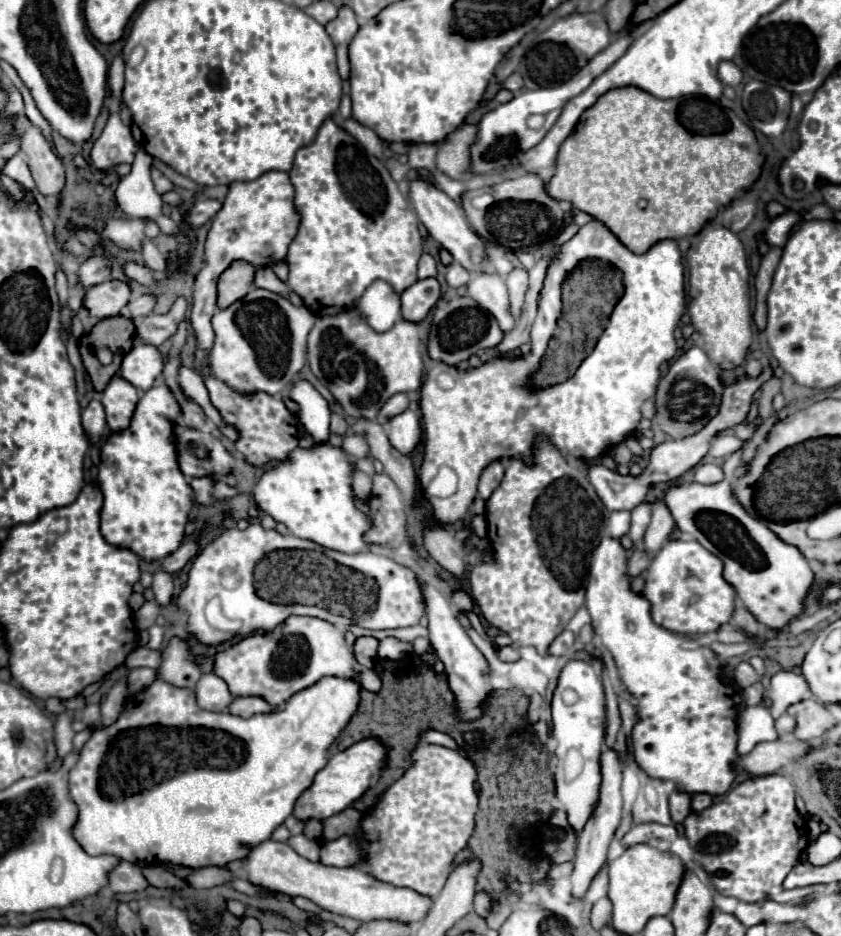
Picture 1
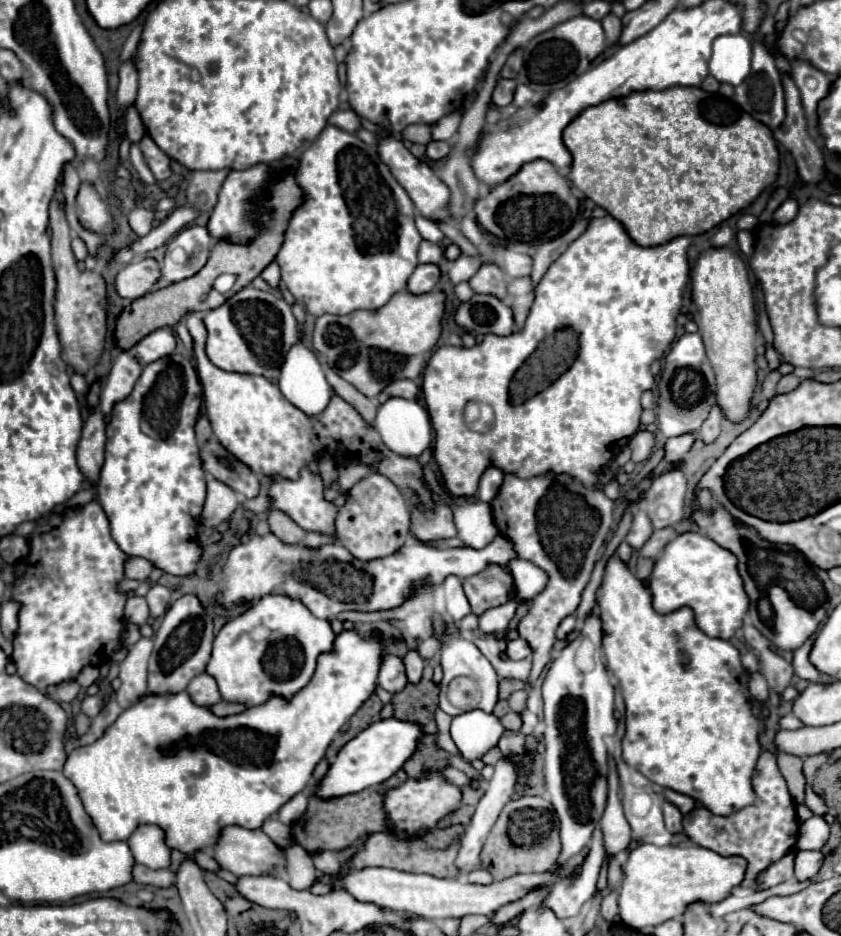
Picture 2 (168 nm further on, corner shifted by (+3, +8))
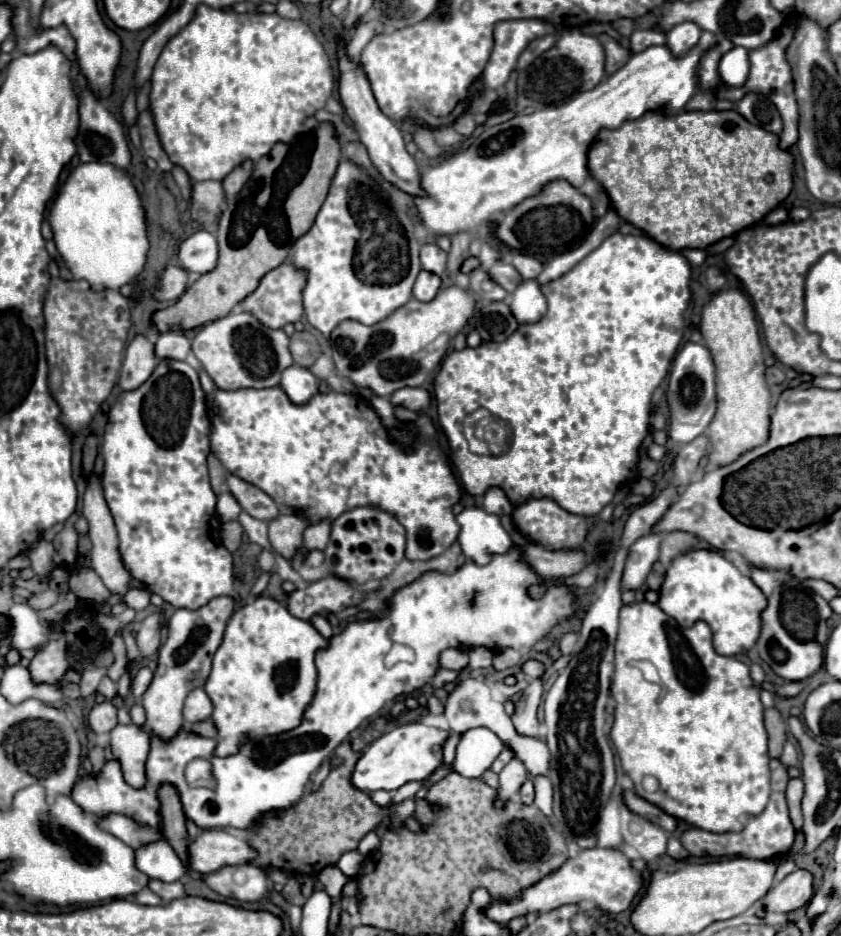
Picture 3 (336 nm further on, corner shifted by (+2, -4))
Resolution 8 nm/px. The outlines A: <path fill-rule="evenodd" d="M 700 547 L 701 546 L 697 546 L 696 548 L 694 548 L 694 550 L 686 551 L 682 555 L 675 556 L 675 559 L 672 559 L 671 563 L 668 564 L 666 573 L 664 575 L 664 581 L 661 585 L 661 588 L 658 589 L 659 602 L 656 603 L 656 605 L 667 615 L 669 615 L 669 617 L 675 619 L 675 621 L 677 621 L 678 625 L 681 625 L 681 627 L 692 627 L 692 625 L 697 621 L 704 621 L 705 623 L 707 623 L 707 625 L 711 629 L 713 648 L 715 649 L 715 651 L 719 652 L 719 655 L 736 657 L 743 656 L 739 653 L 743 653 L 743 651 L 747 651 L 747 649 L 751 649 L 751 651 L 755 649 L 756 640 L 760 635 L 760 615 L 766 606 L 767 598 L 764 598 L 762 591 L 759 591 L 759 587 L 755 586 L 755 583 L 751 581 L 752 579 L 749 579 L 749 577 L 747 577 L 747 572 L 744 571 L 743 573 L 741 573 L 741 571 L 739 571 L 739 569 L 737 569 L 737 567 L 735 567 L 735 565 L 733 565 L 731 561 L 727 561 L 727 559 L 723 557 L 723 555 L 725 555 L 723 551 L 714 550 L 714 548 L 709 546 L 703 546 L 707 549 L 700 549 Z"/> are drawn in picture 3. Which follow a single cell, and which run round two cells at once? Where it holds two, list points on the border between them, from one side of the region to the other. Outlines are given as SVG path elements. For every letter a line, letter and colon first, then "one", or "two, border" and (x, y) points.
A: one

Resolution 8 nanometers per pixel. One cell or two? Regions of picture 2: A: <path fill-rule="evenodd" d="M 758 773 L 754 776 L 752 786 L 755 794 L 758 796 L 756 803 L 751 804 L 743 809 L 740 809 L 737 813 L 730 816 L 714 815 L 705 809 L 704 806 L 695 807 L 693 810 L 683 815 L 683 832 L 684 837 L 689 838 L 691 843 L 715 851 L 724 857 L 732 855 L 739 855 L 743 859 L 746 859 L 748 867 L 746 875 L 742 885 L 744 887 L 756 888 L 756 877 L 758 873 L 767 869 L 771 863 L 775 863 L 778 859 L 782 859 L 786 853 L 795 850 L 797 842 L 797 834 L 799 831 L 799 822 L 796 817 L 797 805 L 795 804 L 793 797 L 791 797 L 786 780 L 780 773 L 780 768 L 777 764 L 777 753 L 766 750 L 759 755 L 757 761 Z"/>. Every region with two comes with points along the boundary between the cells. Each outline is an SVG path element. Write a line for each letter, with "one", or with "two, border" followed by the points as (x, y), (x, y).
A: one

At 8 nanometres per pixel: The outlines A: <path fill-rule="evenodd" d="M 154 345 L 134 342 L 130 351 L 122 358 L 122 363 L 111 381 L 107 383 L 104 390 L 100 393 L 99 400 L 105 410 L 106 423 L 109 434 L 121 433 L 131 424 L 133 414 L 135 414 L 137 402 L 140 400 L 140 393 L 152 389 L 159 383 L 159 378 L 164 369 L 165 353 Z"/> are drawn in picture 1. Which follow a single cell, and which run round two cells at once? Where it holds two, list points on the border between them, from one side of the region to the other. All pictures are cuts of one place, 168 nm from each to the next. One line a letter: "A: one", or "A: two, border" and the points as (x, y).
A: two, border (117, 375), (130, 382), (139, 393)

